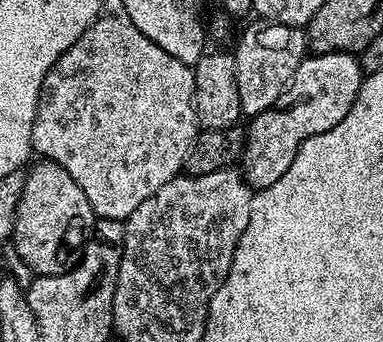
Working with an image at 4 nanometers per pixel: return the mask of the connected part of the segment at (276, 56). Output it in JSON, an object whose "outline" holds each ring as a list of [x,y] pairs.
{"outline":[[[256,21],[240,35],[234,50],[234,73],[238,77],[238,101],[241,112],[251,117],[268,111],[278,97],[290,85],[298,65],[309,54],[310,40],[303,27],[291,27],[281,23]]]}

